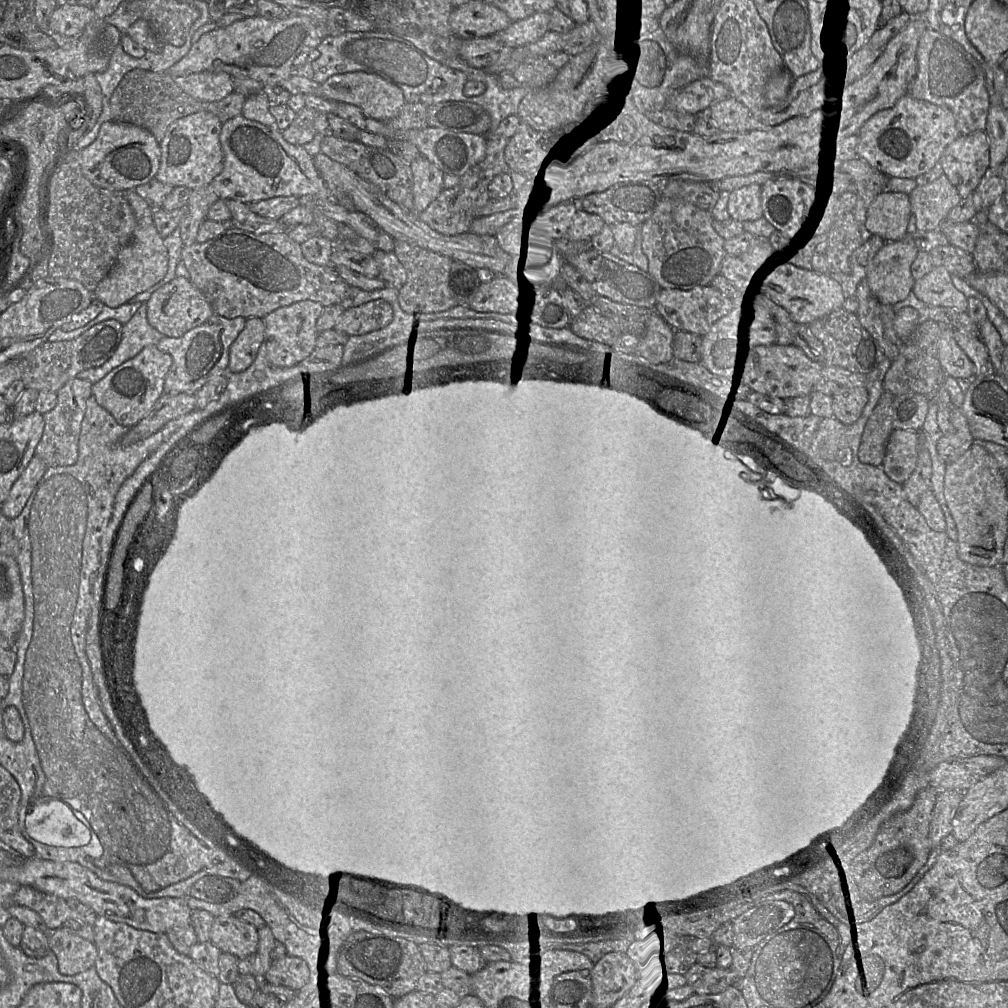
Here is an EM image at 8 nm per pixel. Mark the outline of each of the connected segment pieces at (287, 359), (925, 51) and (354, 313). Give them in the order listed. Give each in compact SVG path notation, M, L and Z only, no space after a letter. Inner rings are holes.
M301 300L288 306L280 307L263 318L265 324L265 344L268 361L272 366L287 368L298 364L316 349L319 332L317 319L324 306L312 300Z
M927 28L919 39L916 60L917 73L907 94L950 109L961 135L968 135L977 130L984 131L990 98L983 65L960 43L930 28Z
M382 299L360 306L347 306L334 329L348 336L362 335L384 328L393 319L392 306Z

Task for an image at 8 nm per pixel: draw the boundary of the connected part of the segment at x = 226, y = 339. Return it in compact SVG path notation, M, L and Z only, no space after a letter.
M214 313L202 325L189 330L181 337L164 336L156 346L173 358L173 364L165 379L164 393L195 394L210 377L229 371L230 346L245 324L245 317L229 319Z

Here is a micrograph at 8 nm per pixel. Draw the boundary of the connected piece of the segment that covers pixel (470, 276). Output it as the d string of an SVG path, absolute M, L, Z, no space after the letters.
M453 260L450 271L450 288L456 303L468 305L480 285L477 269L462 261Z

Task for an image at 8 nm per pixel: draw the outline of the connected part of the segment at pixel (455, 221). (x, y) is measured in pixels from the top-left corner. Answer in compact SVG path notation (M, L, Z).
M487 135L485 157L466 171L455 186L444 188L424 211L417 214L419 219L444 235L469 232L472 221L480 216L481 209L491 199L488 190L489 184L496 175L508 170L504 157L508 140L509 138L502 135Z

